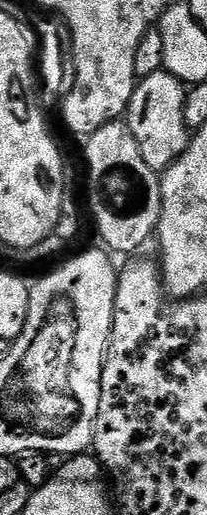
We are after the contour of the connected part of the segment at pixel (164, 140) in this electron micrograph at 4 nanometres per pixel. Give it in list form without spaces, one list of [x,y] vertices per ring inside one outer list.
[[[160,71],[142,78],[135,86],[135,94],[129,103],[125,114],[125,123],[131,129],[133,139],[137,139],[137,147],[141,147],[141,159],[149,163],[149,167],[156,171],[168,169],[178,157],[187,150],[189,130],[185,123],[185,86],[174,75]]]

